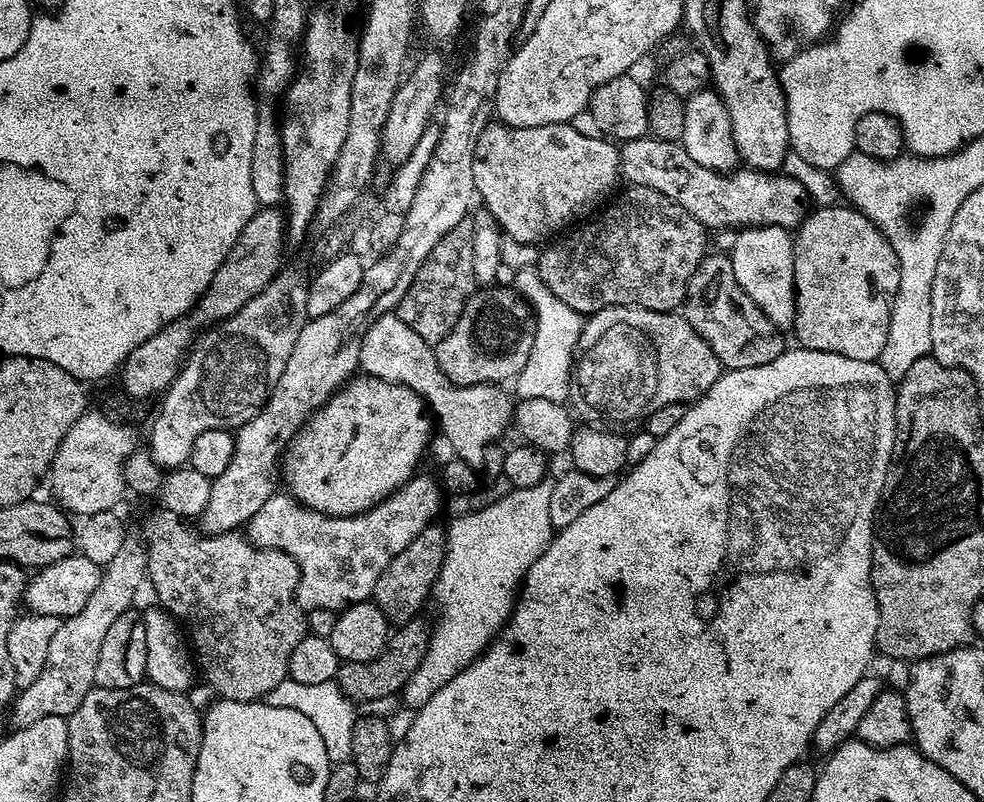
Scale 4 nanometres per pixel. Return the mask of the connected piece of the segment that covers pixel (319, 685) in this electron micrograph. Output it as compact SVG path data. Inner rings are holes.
M283 680L264 695L263 703L278 706L282 710L298 710L298 714L306 714L311 724L322 734L322 742L326 742L329 765L341 764L352 758L354 742L354 722L358 719L357 705L340 689L335 682L317 682L305 685L303 682Z

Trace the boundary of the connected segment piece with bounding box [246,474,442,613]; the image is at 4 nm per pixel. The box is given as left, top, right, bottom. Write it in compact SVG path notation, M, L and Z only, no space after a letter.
M417 474L399 490L391 492L383 502L357 516L327 516L299 504L293 496L277 494L266 498L258 514L248 520L246 535L251 544L257 544L259 548L277 548L298 562L300 581L296 601L301 608L339 613L351 604L365 603L371 597L378 578L382 578L382 570L386 570L393 558L402 554L402 550L406 550L406 546L410 546L410 542L414 542L414 538L418 538L418 534L437 519L442 488L437 481L436 484L430 477Z

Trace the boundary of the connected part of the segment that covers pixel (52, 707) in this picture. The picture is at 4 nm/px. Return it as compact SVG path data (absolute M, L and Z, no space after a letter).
M125 535L118 555L110 558L110 562L103 565L98 587L94 590L94 594L90 594L86 606L82 606L82 610L78 610L78 614L61 619L58 630L54 633L54 639L50 641L50 651L46 654L46 666L42 666L42 674L38 674L38 678L34 678L34 682L30 682L30 686L19 689L18 695L10 705L13 729L25 728L30 726L30 722L38 722L38 718L47 716L67 718L74 714L74 710L78 710L78 706L82 706L82 698L86 698L88 691L95 685L94 670L98 670L98 653L102 650L102 642L106 639L106 633L110 631L110 625L113 624L114 618L118 618L135 605L132 603L135 602L140 587L143 584L145 587L146 584L148 550L145 541L139 535L136 536Z

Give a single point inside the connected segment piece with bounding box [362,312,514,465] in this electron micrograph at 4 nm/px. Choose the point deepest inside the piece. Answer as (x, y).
(472, 417)

